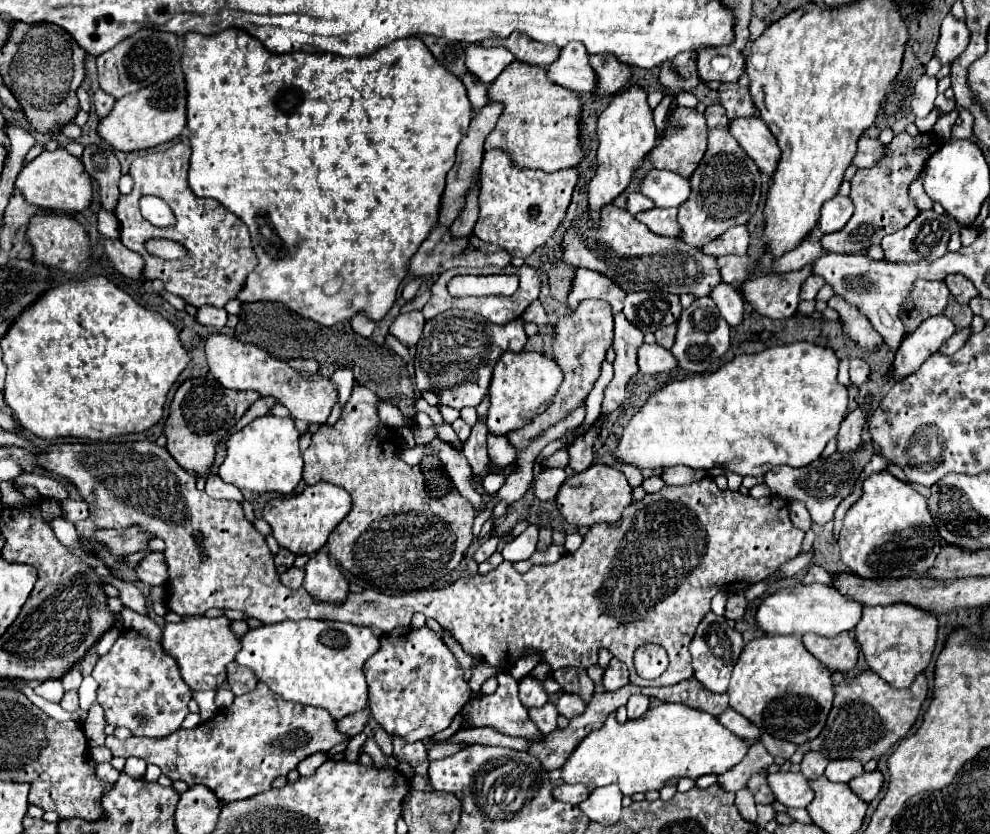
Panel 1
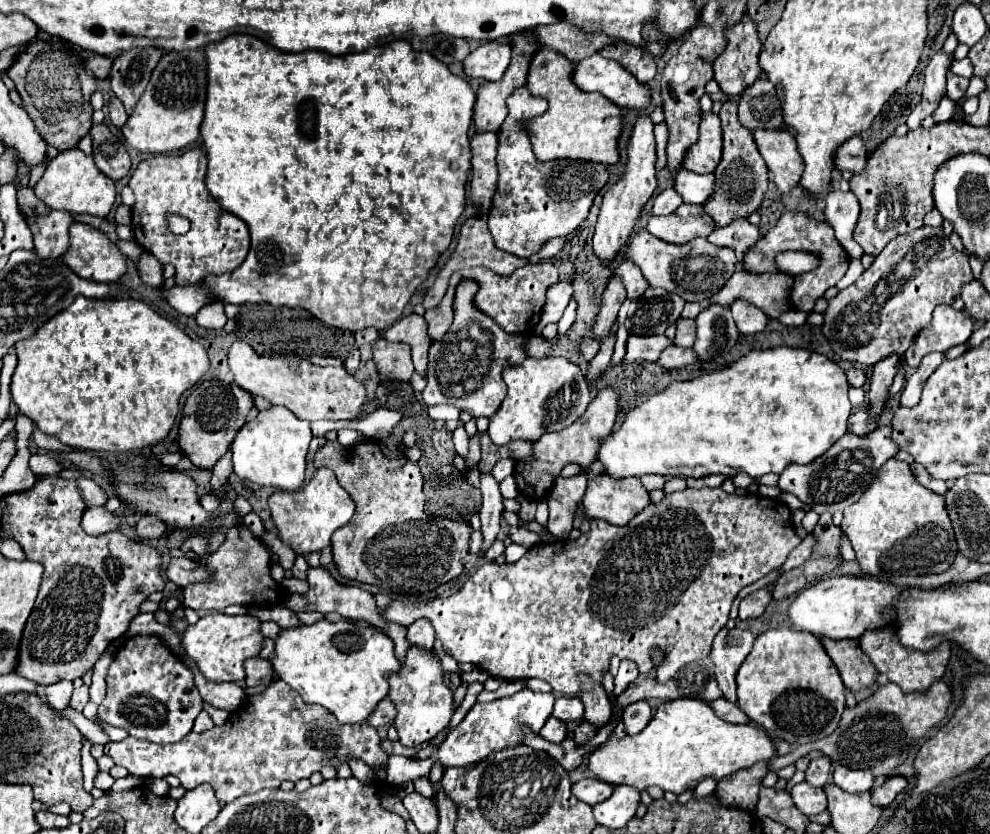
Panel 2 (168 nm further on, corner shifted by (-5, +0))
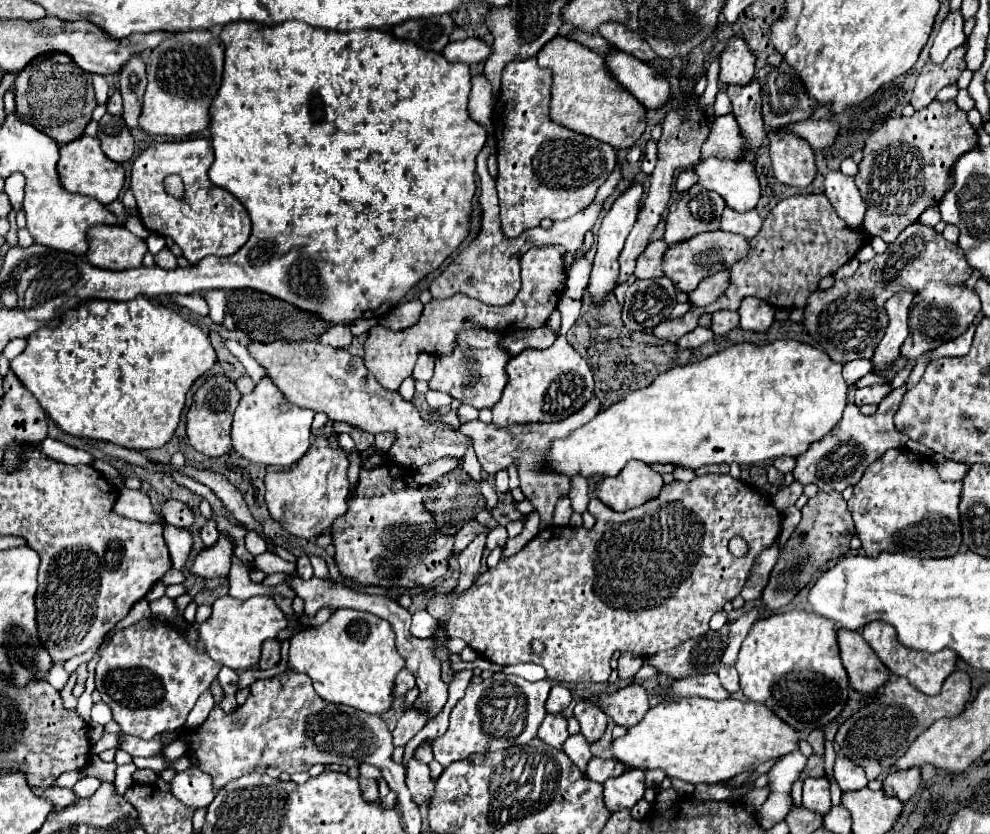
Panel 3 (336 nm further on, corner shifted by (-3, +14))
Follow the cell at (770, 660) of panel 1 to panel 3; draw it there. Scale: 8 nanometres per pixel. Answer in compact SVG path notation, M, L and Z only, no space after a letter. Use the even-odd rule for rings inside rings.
M788 610L758 620L742 642L736 668L744 696L766 704L798 732L824 728L848 700L848 674L840 660L836 624L814 612Z

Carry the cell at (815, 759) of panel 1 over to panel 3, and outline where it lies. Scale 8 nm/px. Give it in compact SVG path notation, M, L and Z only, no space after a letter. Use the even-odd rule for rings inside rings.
M810 756L808 758L808 764L806 764L806 768L804 768L804 774L806 776L812 776L812 778L820 778L820 776L824 776L824 760L820 758L820 756Z

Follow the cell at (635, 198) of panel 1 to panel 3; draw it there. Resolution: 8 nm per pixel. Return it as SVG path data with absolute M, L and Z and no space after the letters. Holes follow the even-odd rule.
M682 170L680 176L676 178L676 190L684 192L688 188L692 188L698 182L698 174L694 170Z

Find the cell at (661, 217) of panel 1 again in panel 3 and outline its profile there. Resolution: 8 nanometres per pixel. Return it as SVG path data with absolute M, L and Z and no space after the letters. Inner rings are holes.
M696 184L692 188L692 198L690 192L682 192L678 200L670 204L666 216L664 242L686 242L696 234L718 230L724 208L726 202L720 194L708 192L704 186Z

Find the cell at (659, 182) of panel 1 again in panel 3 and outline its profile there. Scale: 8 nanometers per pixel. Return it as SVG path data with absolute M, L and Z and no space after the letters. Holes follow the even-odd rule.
M708 158L700 160L694 170L700 176L700 184L718 192L736 212L748 212L756 208L760 200L760 180L752 162Z

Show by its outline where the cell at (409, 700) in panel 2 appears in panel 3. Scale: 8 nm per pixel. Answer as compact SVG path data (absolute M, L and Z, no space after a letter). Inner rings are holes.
M408 710L396 724L392 736L394 736L394 746L404 746L408 744L422 728L426 726L426 716L416 712L416 710Z

